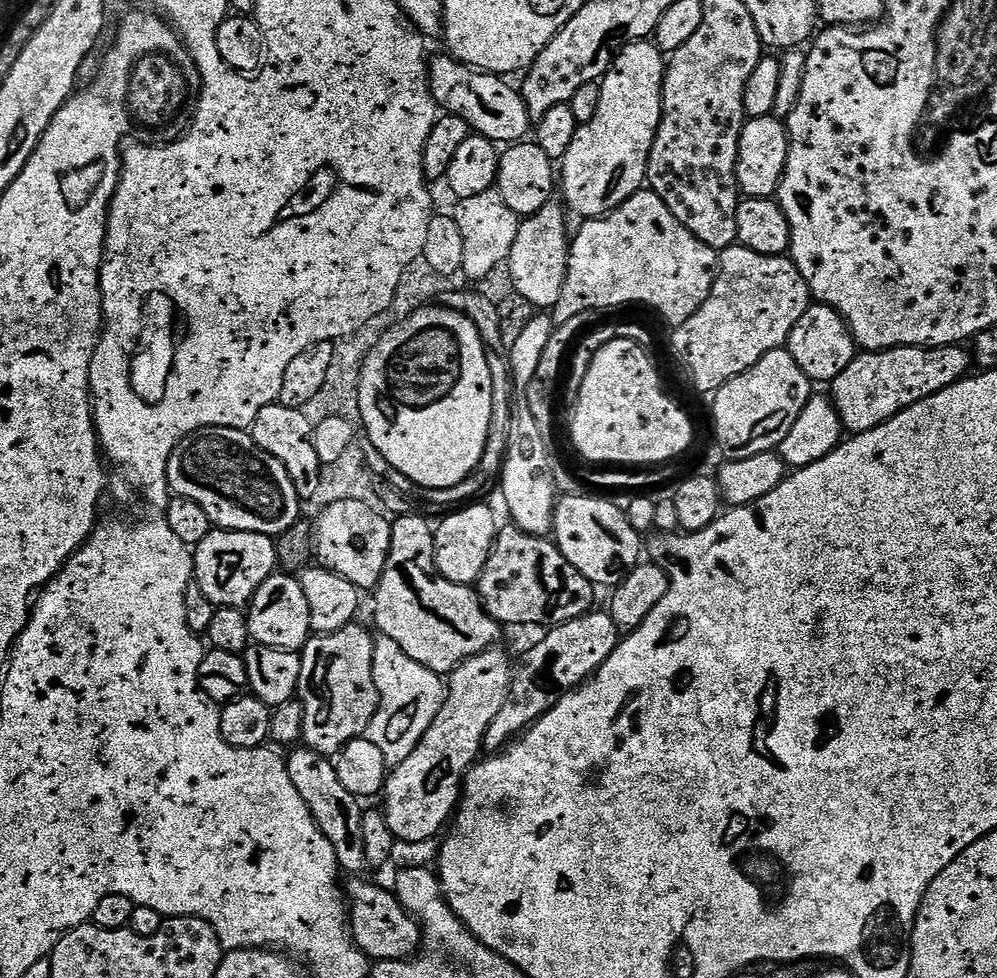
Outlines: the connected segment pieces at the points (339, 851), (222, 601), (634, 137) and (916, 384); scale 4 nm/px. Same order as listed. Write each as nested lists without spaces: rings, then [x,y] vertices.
[[[296,746],[287,753],[286,763],[290,782],[302,794],[302,802],[306,802],[306,810],[314,818],[314,822],[322,830],[322,834],[334,846],[336,861],[340,863],[341,869],[348,874],[360,874],[363,868],[369,867],[366,858],[366,846],[362,842],[362,818],[365,809],[360,808],[361,801],[338,779],[338,770],[335,763],[329,757],[315,752],[307,746]]]
[[[214,530],[194,548],[194,581],[216,608],[244,608],[277,568],[278,544],[271,536]]]
[[[637,42],[635,44],[627,44],[620,50],[620,53],[616,55],[616,60],[612,64],[612,69],[604,76],[604,79],[599,81],[600,85],[600,97],[598,98],[598,114],[594,114],[594,118],[590,118],[590,122],[579,125],[574,134],[574,142],[570,142],[570,150],[566,150],[562,161],[562,188],[564,184],[564,197],[562,197],[563,203],[567,205],[569,209],[572,208],[580,215],[580,218],[599,218],[601,216],[608,215],[609,212],[613,212],[618,205],[627,200],[635,194],[635,192],[641,191],[645,187],[646,177],[648,175],[648,159],[650,158],[650,150],[652,149],[652,143],[656,137],[656,131],[660,125],[660,115],[662,114],[662,90],[664,89],[664,69],[666,67],[665,53],[661,52],[652,42]]]
[[[949,346],[946,348],[882,348],[879,350],[864,350],[861,351],[850,362],[850,366],[846,366],[846,370],[842,370],[842,374],[838,374],[838,378],[834,378],[830,381],[830,399],[832,405],[835,406],[837,414],[840,415],[840,423],[843,431],[848,434],[855,434],[857,432],[865,432],[866,430],[874,430],[878,425],[884,424],[890,418],[894,418],[902,410],[906,410],[910,406],[917,404],[922,398],[930,398],[930,394],[938,394],[946,386],[951,384],[957,384],[960,380],[965,379],[969,375],[970,369],[968,369],[968,360],[970,364],[970,356],[963,352],[963,347]]]

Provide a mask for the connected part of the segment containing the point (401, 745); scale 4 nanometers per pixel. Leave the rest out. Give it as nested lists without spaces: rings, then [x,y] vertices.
[[[377,635],[374,644],[374,686],[376,687],[376,713],[368,723],[366,739],[374,742],[389,765],[401,764],[418,746],[426,730],[434,722],[444,704],[446,684],[441,673],[414,662],[394,638]]]

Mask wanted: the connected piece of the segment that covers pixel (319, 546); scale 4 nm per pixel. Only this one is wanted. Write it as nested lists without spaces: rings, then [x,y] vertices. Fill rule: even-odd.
[[[342,500],[327,505],[314,524],[314,556],[323,567],[337,572],[361,590],[375,589],[382,578],[392,537],[392,525],[387,515],[362,502]]]

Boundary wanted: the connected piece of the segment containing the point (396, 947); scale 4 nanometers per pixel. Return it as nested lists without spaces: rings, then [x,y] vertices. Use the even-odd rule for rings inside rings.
[[[352,878],[346,884],[346,907],[352,941],[361,948],[369,961],[402,960],[421,951],[422,929],[415,916],[411,916],[396,897],[395,891],[379,888],[364,878]]]

